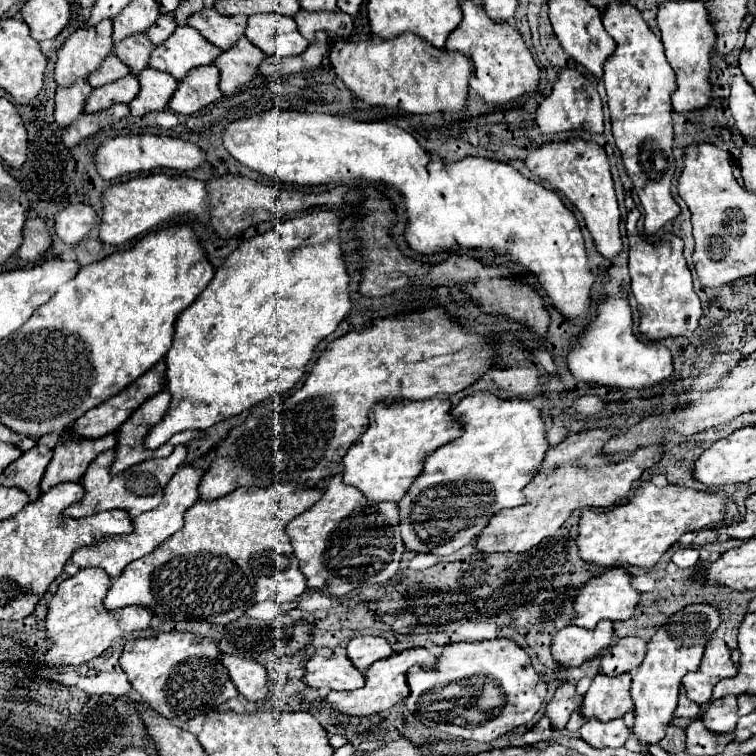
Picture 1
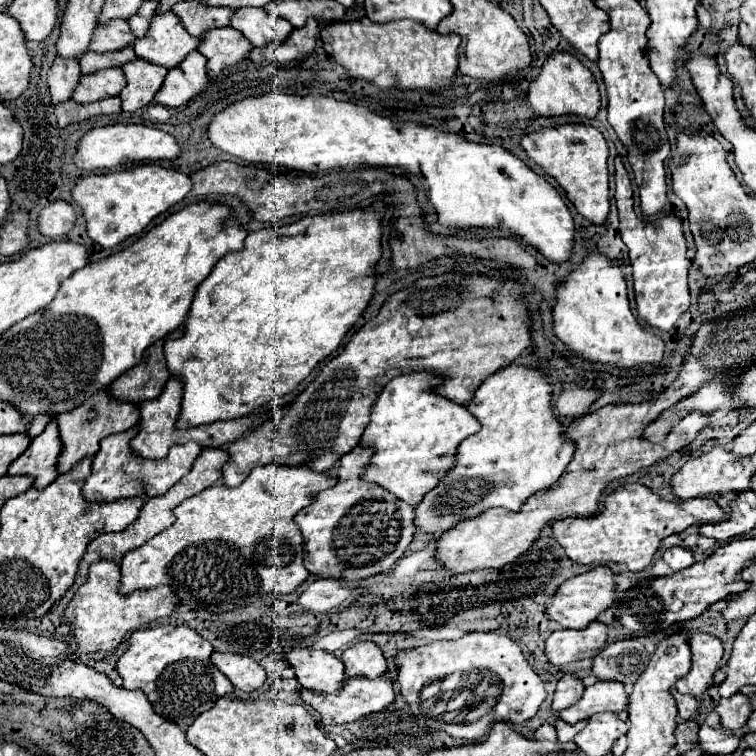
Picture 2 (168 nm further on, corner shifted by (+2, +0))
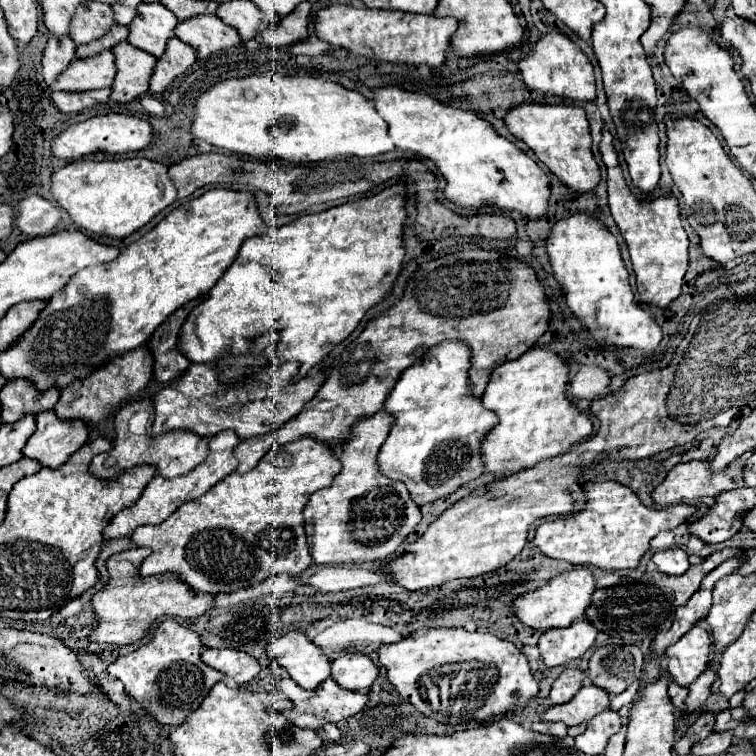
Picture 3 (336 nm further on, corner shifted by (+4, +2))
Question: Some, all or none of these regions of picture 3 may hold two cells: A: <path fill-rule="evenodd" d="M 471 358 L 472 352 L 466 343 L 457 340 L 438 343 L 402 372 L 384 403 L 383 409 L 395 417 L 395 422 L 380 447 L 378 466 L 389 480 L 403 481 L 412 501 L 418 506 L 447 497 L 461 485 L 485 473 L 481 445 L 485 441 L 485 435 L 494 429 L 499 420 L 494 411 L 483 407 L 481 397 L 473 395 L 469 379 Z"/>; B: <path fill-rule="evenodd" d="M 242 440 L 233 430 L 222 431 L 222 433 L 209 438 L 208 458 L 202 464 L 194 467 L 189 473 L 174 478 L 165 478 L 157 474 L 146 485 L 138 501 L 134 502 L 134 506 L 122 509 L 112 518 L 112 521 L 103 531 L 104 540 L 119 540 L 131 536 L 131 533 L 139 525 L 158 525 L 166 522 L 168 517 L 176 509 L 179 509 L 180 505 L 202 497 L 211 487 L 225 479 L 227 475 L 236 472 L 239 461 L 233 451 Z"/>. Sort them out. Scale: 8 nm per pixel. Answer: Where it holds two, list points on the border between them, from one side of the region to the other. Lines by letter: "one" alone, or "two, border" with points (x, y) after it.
A: one
B: one

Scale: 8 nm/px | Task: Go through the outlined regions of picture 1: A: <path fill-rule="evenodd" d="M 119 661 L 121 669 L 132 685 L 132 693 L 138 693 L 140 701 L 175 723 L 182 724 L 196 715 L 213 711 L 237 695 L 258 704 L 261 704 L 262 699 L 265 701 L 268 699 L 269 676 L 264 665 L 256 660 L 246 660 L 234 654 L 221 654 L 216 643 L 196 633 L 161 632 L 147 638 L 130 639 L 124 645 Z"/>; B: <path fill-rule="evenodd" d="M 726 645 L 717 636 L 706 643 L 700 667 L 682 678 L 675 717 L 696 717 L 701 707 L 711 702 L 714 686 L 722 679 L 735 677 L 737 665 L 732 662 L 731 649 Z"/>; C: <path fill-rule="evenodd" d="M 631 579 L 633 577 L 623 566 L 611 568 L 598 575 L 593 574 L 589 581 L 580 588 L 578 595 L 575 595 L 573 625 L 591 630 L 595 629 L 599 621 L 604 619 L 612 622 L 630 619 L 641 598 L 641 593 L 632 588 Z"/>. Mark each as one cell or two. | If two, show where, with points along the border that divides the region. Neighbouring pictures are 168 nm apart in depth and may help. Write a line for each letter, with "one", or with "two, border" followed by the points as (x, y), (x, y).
A: two, border (221, 654), (220, 660), (223, 667), (239, 694)
B: two, border (682, 686), (685, 694), (701, 706)
C: one

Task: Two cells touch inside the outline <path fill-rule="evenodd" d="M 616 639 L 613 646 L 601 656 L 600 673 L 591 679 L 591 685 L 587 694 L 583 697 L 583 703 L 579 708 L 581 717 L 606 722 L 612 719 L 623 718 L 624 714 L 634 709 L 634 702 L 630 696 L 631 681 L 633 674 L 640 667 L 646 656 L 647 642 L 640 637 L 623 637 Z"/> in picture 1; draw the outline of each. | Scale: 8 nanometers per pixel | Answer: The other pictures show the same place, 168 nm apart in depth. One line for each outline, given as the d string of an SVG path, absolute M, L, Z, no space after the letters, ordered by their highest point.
M640 637L616 639L613 646L601 656L600 672L608 677L635 674L646 656L647 642Z
M601 672L591 679L587 694L579 708L581 717L606 722L623 718L624 714L634 709L634 702L630 696L633 676L631 674L608 677Z

